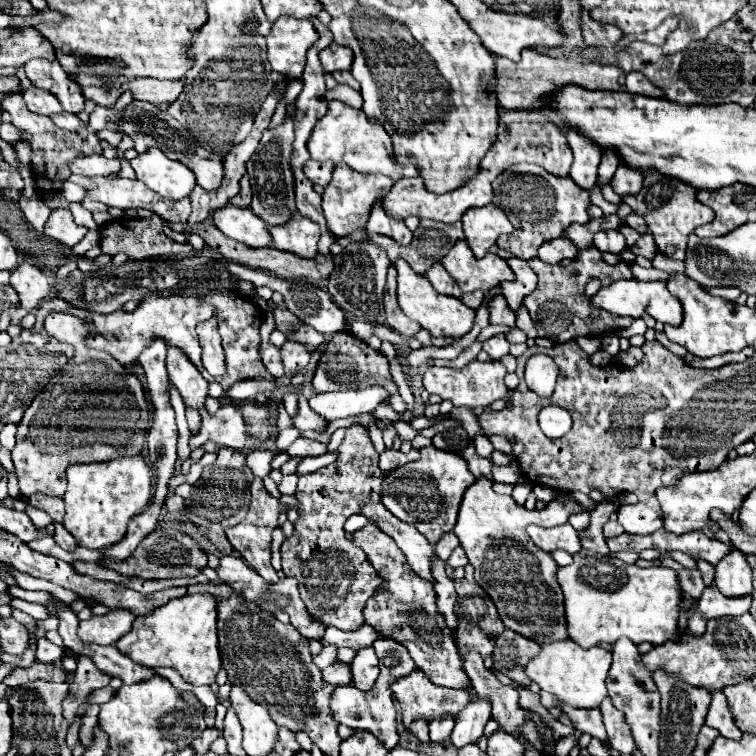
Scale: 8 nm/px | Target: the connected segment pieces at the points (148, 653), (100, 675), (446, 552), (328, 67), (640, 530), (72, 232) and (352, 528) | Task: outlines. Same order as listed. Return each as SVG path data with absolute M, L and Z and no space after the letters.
M186 594L174 598L168 604L154 608L144 616L136 616L132 630L124 634L116 648L122 654L130 654L142 666L168 666L180 672L180 676L194 684L214 684L218 670L222 668L220 650L218 650L218 598L212 594Z
M80 656L78 668L70 682L72 694L68 694L68 696L76 696L80 702L86 702L94 690L108 686L108 682L110 682L110 676L104 674L102 670L98 670L90 656Z
M448 532L448 534L444 534L440 540L438 540L438 544L436 544L436 552L438 552L438 558L440 560L448 560L450 558L450 552L458 546L460 542L456 540L456 534L454 532Z
M332 42L328 48L320 52L320 64L324 72L336 72L336 70L350 70L354 60L354 54L348 46L340 46Z
M656 496L634 506L622 506L618 510L618 522L628 534L652 534L662 528L662 510Z
M56 208L56 210L52 210L52 216L46 222L44 232L46 232L46 236L72 248L86 236L88 228L76 224L72 218L72 212L68 208Z
M354 514L348 518L344 528L346 532L353 534L354 532L356 532L356 530L360 530L360 528L364 527L370 522L371 521L362 514Z

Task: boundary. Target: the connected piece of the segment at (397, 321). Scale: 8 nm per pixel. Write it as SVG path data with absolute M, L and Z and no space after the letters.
M388 268L388 282L386 282L386 294L384 294L384 308L386 308L386 316L388 316L388 326L398 332L398 334L404 334L404 336L414 336L420 326L410 320L398 306L398 300L396 300L396 268Z

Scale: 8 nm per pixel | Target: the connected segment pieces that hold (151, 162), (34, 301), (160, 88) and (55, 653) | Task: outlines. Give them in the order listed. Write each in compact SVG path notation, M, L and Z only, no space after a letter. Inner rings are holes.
M156 148L136 156L134 160L130 160L130 164L140 182L170 200L182 200L192 192L196 184L196 176L190 168L166 158Z
M22 262L10 278L10 286L18 292L20 304L26 310L34 310L50 292L48 276L38 268L28 262Z
M136 78L122 84L122 92L130 90L134 100L150 102L150 104L172 104L180 92L182 82L168 82L168 80L154 80L154 78Z
M40 638L38 640L38 650L36 650L36 658L40 662L58 662L64 654L64 648L52 644L48 638Z

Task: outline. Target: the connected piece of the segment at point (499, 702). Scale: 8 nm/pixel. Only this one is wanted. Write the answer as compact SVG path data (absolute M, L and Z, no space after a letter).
M466 650L466 652L462 652L462 660L464 660L464 672L466 672L468 678L472 680L472 688L474 688L474 692L476 692L476 696L480 696L480 698L484 698L484 700L488 700L488 702L492 704L492 718L500 724L500 728L506 730L508 734L516 736L522 746L532 744L532 746L542 754L542 752L544 752L544 746L542 746L542 740L540 740L540 734L538 734L538 726L536 726L536 722L530 718L530 714L520 708L520 704L518 704L518 692L516 692L514 688L510 688L510 686L500 684L500 682L496 680L494 672L488 672L488 670L484 668L482 656L480 656L478 652Z

